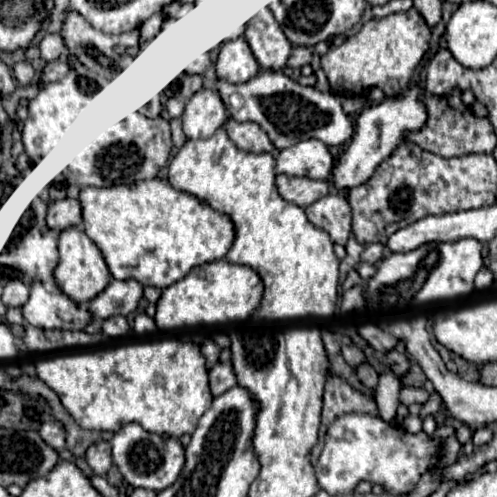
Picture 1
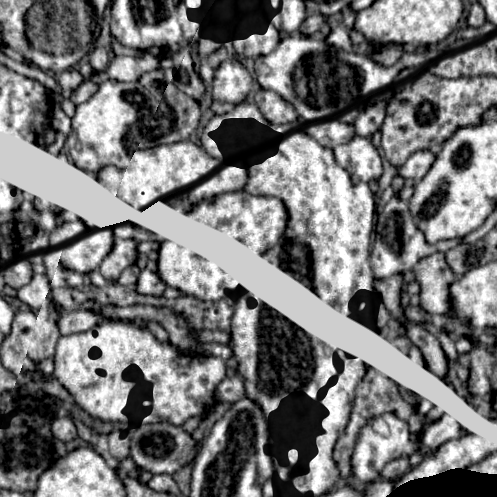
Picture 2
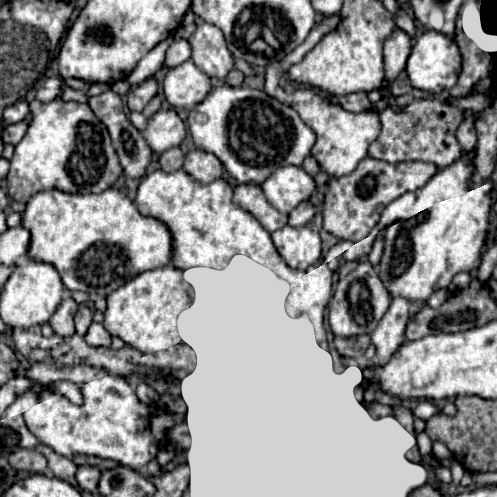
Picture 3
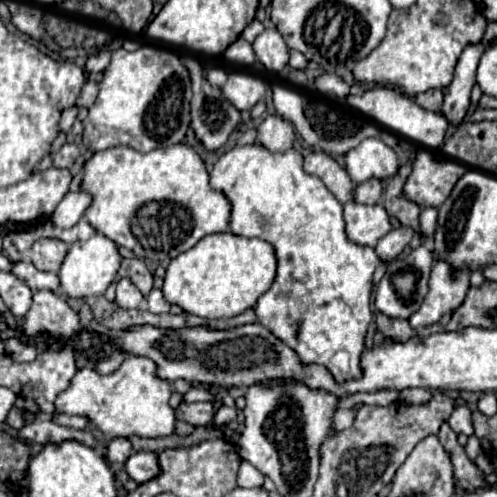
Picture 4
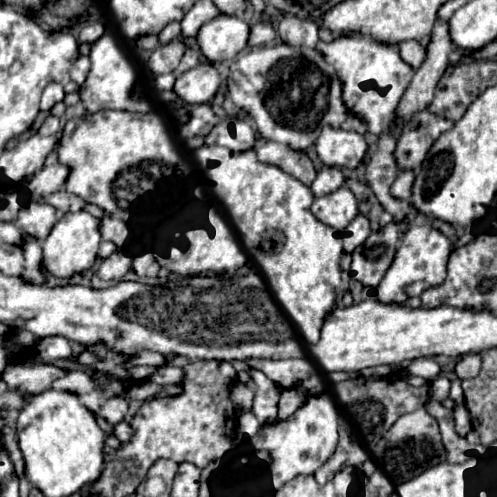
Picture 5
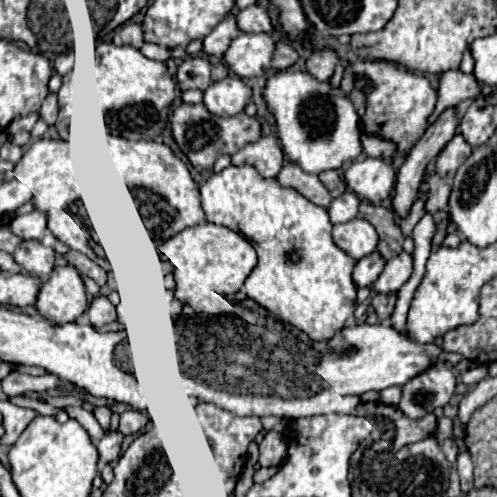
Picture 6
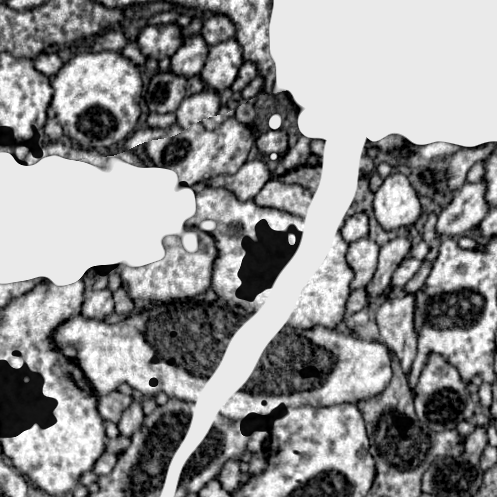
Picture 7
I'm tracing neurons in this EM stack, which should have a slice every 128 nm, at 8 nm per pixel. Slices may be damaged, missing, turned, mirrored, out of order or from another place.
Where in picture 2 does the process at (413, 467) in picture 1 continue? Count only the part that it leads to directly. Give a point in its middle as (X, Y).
(386, 439)

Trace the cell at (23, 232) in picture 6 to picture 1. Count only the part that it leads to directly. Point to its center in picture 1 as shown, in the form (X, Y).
(60, 215)

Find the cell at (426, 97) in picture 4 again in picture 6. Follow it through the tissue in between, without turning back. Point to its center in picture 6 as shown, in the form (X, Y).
(455, 86)

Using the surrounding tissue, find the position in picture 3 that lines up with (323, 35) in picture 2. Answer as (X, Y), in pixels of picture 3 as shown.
(257, 85)

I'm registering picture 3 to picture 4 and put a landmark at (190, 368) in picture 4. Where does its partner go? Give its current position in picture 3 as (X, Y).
(152, 388)

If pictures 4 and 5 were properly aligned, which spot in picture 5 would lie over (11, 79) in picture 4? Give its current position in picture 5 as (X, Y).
(0, 52)

